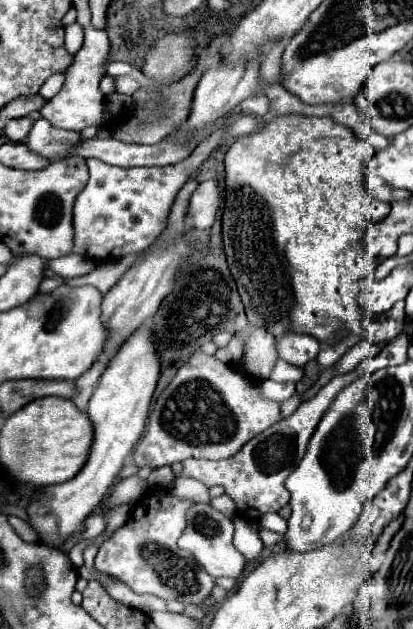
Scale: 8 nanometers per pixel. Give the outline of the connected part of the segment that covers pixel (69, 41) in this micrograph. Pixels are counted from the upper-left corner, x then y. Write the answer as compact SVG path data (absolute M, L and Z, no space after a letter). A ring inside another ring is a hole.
M79 23L65 27L65 49L71 55L75 55L75 51L79 51L81 45L83 45L83 29L79 27Z

